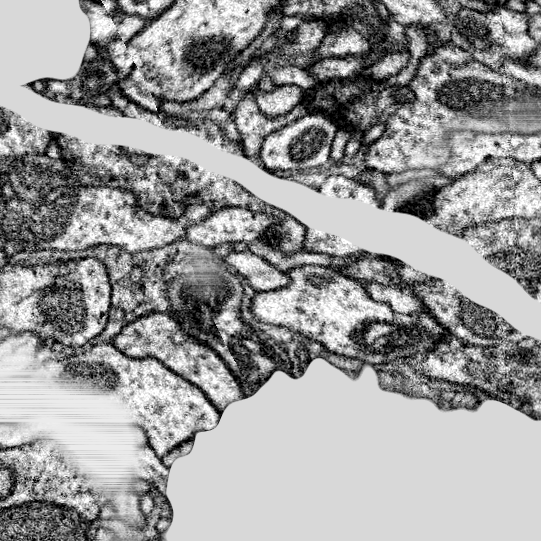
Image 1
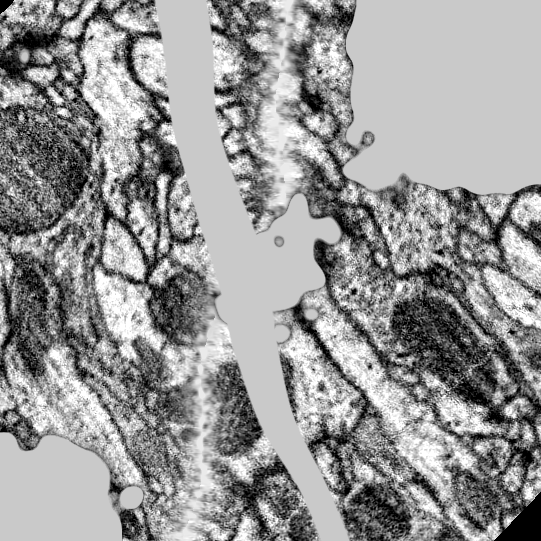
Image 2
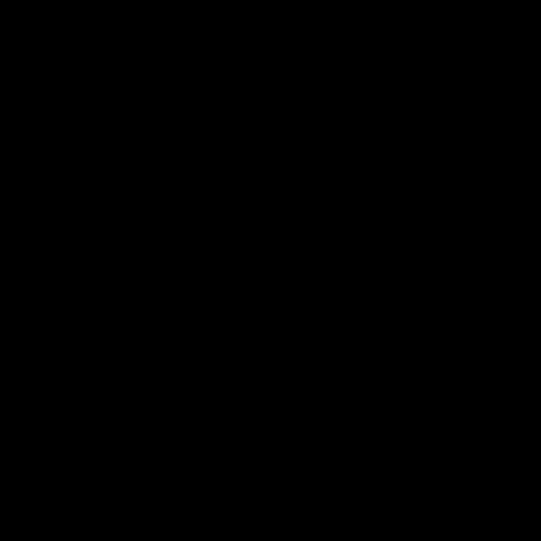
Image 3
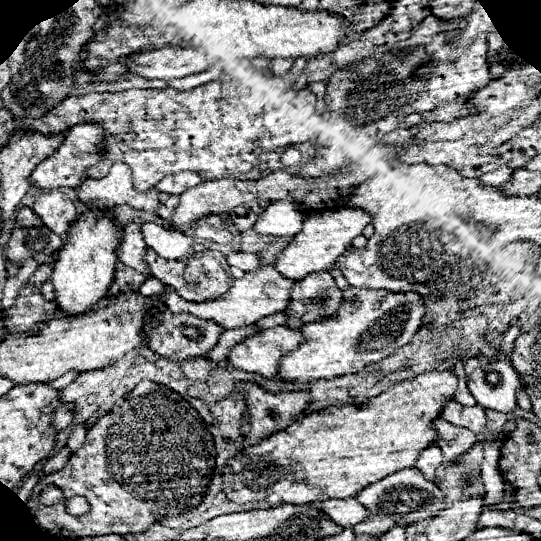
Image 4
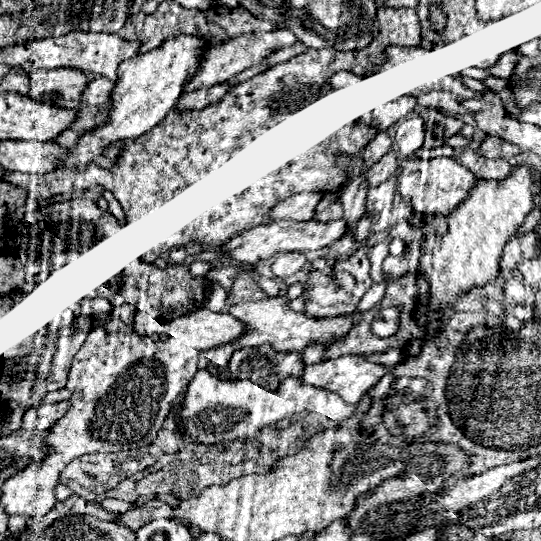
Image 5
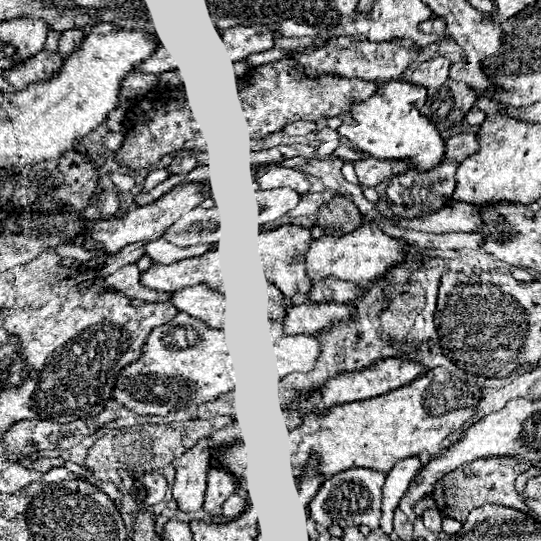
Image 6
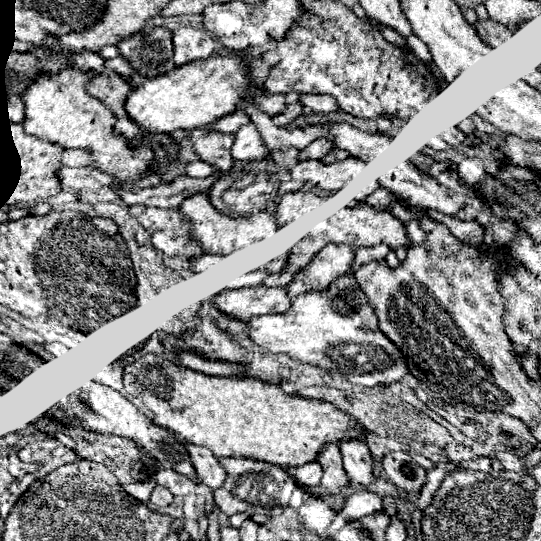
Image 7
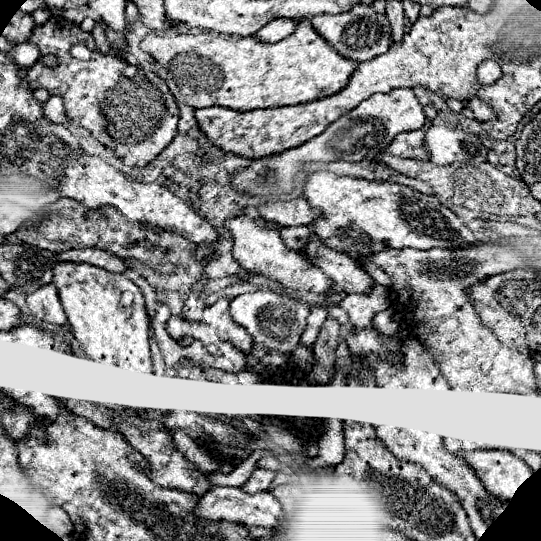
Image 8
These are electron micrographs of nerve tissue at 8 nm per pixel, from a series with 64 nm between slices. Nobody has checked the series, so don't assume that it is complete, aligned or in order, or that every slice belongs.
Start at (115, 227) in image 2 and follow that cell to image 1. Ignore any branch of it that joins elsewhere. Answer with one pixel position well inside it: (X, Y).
(258, 271)

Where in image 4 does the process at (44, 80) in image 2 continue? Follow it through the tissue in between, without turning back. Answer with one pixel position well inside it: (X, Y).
(77, 439)

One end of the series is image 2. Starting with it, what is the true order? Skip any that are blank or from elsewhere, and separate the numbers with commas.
2, 5, 4, 7, 6, 8, 1

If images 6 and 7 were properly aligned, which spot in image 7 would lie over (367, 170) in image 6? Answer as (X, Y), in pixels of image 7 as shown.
(221, 141)

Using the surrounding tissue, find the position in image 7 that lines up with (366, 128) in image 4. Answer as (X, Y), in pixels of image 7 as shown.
(490, 205)

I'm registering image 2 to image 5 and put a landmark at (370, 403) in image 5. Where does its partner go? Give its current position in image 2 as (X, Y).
(97, 257)

